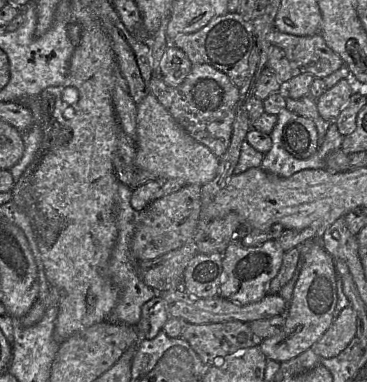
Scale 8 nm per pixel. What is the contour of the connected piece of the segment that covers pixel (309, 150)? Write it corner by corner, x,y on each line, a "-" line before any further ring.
303,116
291,119
283,130
282,143
295,158
309,158
318,149
318,132
313,120

